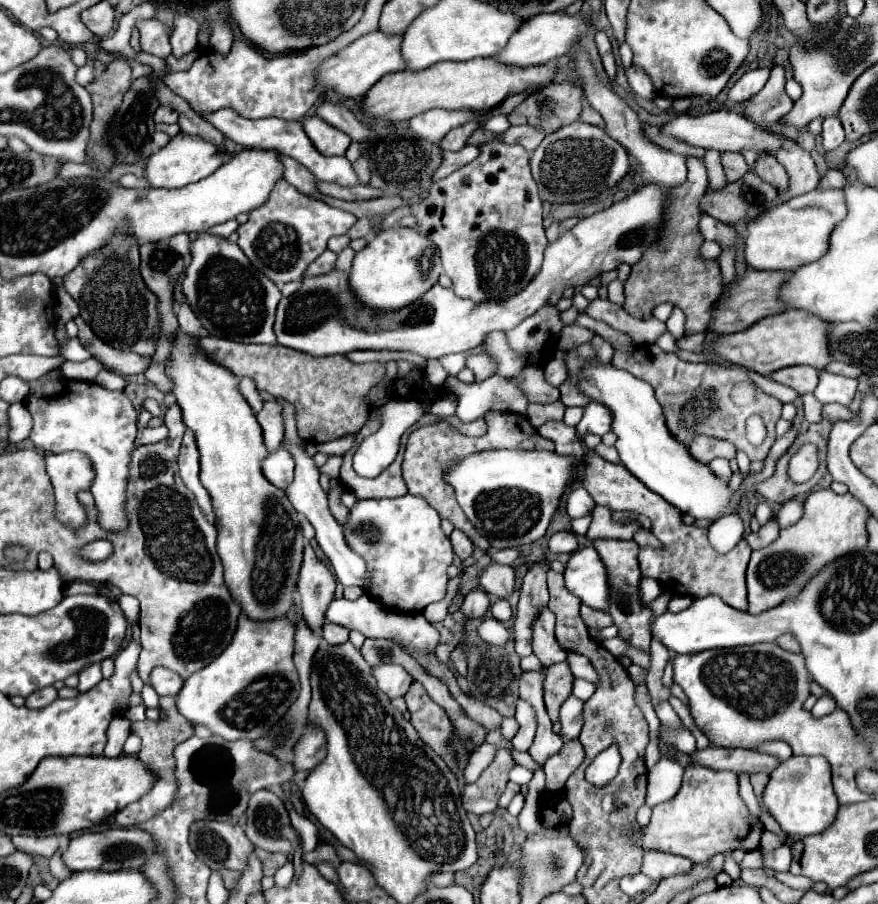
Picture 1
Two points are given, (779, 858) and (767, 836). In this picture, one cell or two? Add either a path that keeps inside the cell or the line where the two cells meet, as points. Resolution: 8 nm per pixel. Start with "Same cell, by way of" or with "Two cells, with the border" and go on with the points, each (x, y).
Two cells, with the border (761, 853), (764, 853), (764, 851), (774, 851), (774, 849), (778, 849), (778, 847), (781, 847), (782, 845)

